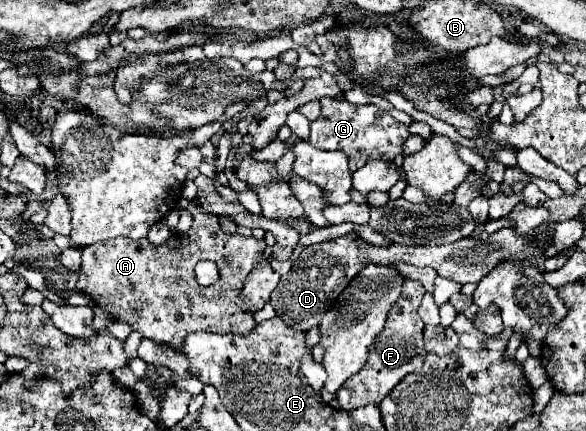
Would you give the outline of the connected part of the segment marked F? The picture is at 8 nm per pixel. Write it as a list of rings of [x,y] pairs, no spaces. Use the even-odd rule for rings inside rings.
[[[404,279],[402,285],[402,295],[400,299],[392,305],[388,319],[386,319],[386,327],[384,331],[378,335],[378,339],[374,339],[374,343],[370,345],[368,351],[368,359],[362,367],[362,371],[358,371],[358,375],[354,375],[354,379],[348,379],[342,385],[342,391],[338,391],[338,403],[342,409],[358,409],[370,403],[380,403],[408,373],[416,371],[422,367],[424,357],[426,357],[426,349],[424,349],[424,321],[418,317],[418,307],[422,303],[424,297],[424,287],[420,281],[416,279]]]

